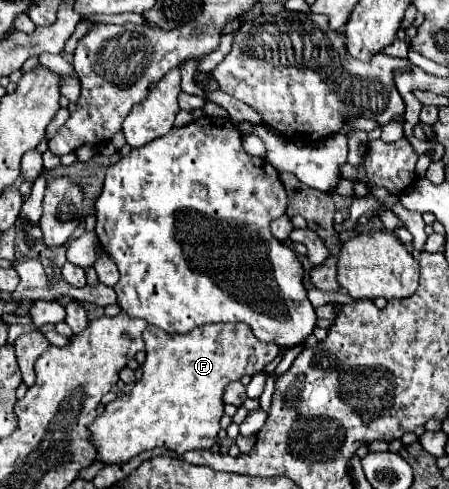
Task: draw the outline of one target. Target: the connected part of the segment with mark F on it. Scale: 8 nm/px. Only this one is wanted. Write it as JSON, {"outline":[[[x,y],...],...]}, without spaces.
{"outline":[[[244,323],[202,325],[186,335],[146,329],[142,339],[146,343],[142,379],[130,395],[110,401],[106,413],[90,425],[98,459],[108,465],[124,463],[154,447],[166,447],[178,455],[192,449],[210,449],[220,431],[226,385],[264,369],[280,351],[278,345],[256,339]]]}

